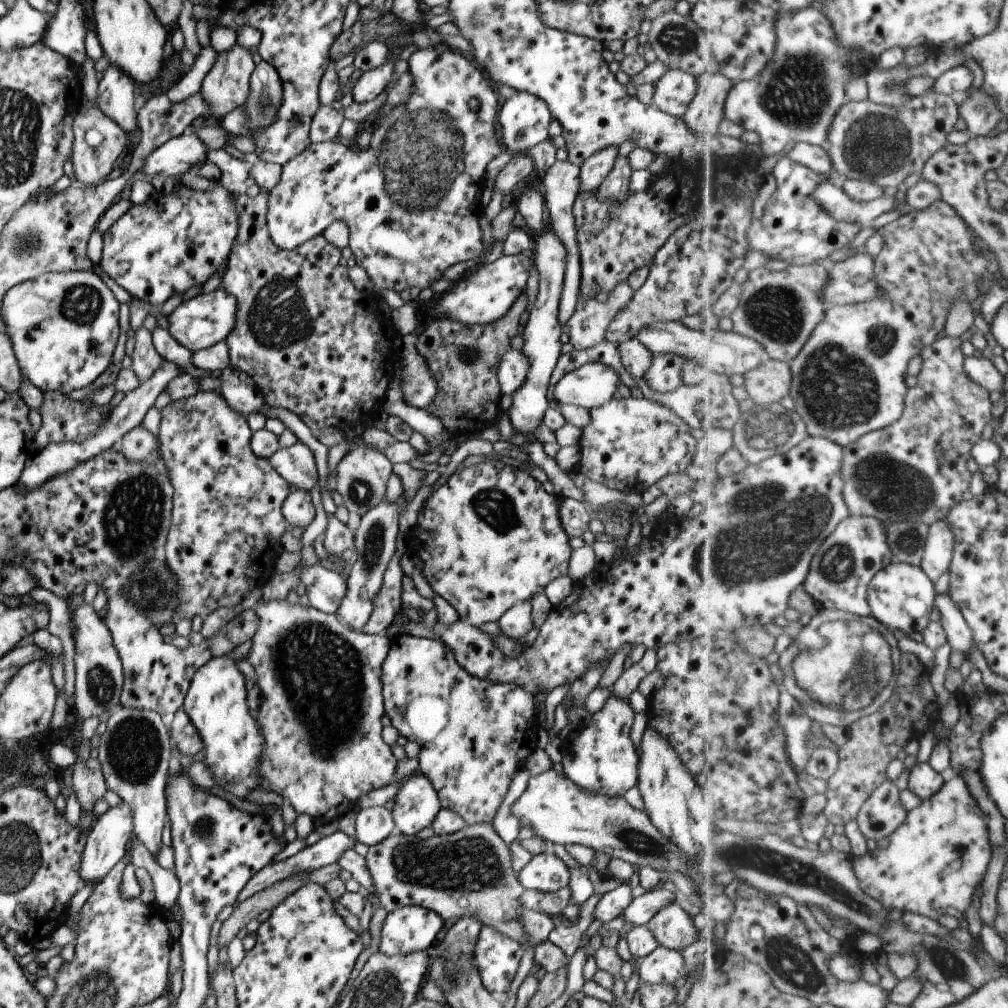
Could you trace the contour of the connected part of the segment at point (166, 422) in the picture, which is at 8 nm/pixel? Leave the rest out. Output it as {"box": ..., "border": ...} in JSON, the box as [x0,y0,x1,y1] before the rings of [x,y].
{"box":[158,391,291,620],"border":[[[199,391],[195,396],[187,397],[178,401],[172,401],[166,408],[162,408],[162,420],[160,420],[160,432],[158,432],[158,441],[160,446],[161,458],[168,470],[168,479],[173,487],[173,508],[171,511],[171,524],[165,543],[166,564],[171,571],[172,576],[177,581],[179,587],[180,606],[175,611],[175,620],[192,620],[196,615],[201,618],[208,617],[219,608],[231,608],[240,605],[242,600],[254,588],[261,590],[270,578],[277,575],[275,562],[277,557],[285,550],[280,543],[282,534],[287,530],[288,524],[284,521],[281,509],[286,498],[291,494],[291,487],[288,482],[266,459],[260,459],[254,455],[251,450],[251,437],[253,436],[248,422],[240,414],[237,414],[217,393],[211,391]]]}

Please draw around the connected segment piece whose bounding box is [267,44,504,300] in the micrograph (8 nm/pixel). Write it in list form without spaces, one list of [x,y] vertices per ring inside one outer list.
[[[437,44],[433,48],[419,48],[417,52],[414,52],[409,59],[408,72],[415,80],[415,90],[411,98],[402,107],[397,107],[386,115],[382,114],[380,117],[382,122],[378,123],[378,127],[375,127],[367,151],[360,150],[354,154],[349,150],[348,143],[341,139],[311,143],[307,150],[304,150],[302,154],[282,167],[280,181],[268,192],[267,226],[271,240],[276,247],[296,249],[308,240],[323,234],[332,222],[345,221],[349,226],[349,246],[352,249],[356,265],[366,271],[374,285],[373,295],[378,300],[382,296],[380,293],[384,290],[394,290],[394,292],[401,293],[406,288],[415,286],[426,289],[431,286],[431,282],[441,279],[447,268],[461,262],[479,261],[484,256],[484,240],[479,226],[484,208],[476,203],[476,196],[486,188],[484,175],[488,164],[504,150],[502,144],[496,139],[496,132],[494,131],[494,122],[496,122],[498,114],[498,98],[496,98],[496,92],[492,90],[490,81],[484,78],[485,74],[482,70],[478,70],[458,51],[452,50],[445,44]]]

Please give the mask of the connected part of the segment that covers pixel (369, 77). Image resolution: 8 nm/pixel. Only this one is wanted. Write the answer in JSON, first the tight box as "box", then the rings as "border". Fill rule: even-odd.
{"box":[352,62,394,103],"border":[[[384,62],[373,70],[365,71],[352,88],[354,101],[365,103],[374,100],[379,94],[386,91],[393,76],[394,64],[392,62]]]}

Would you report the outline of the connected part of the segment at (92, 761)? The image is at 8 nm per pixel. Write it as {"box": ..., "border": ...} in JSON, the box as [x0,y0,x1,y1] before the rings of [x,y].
{"box":[71,758,108,812],"border":[[[96,758],[79,759],[73,768],[71,786],[78,797],[81,812],[93,812],[96,802],[108,789],[100,762]]]}

